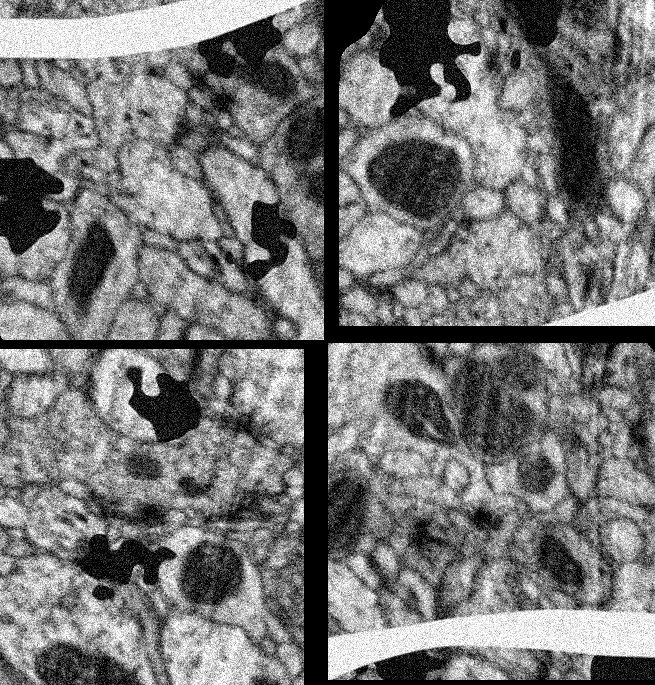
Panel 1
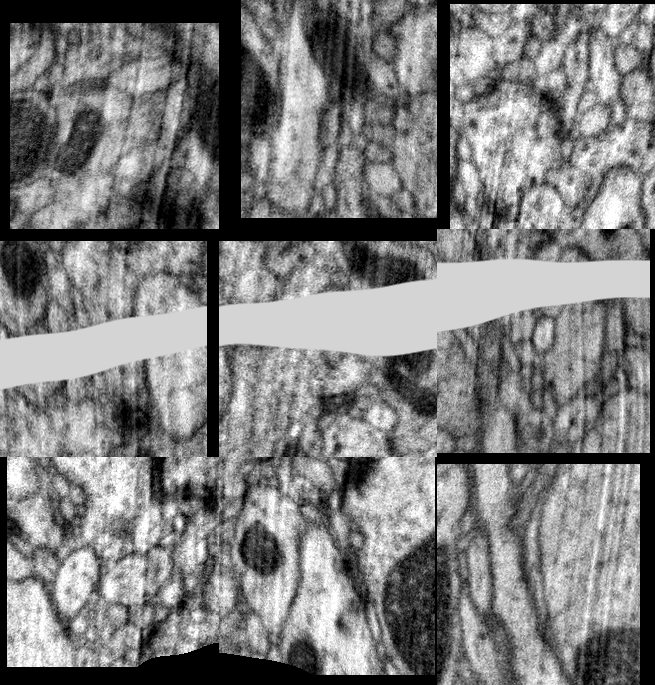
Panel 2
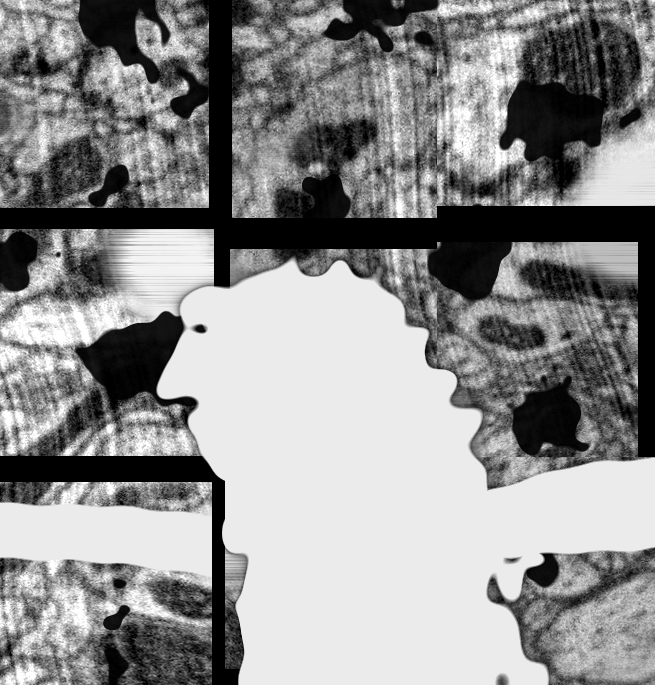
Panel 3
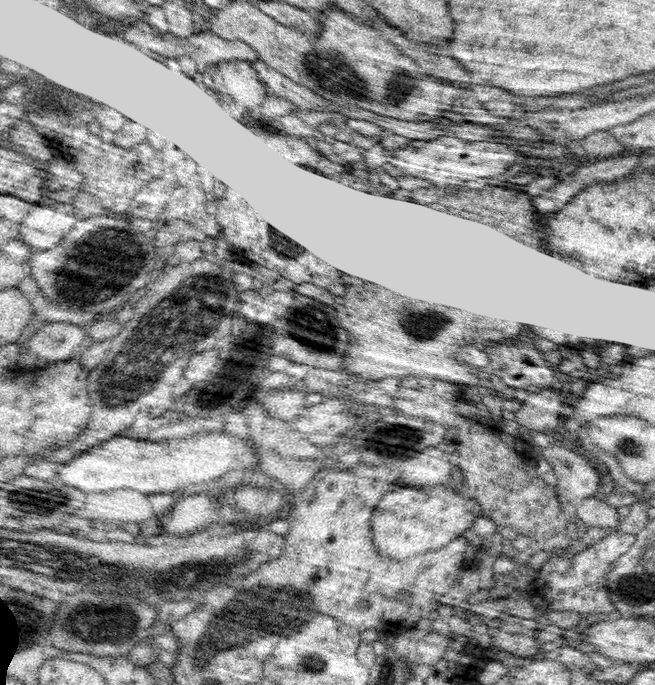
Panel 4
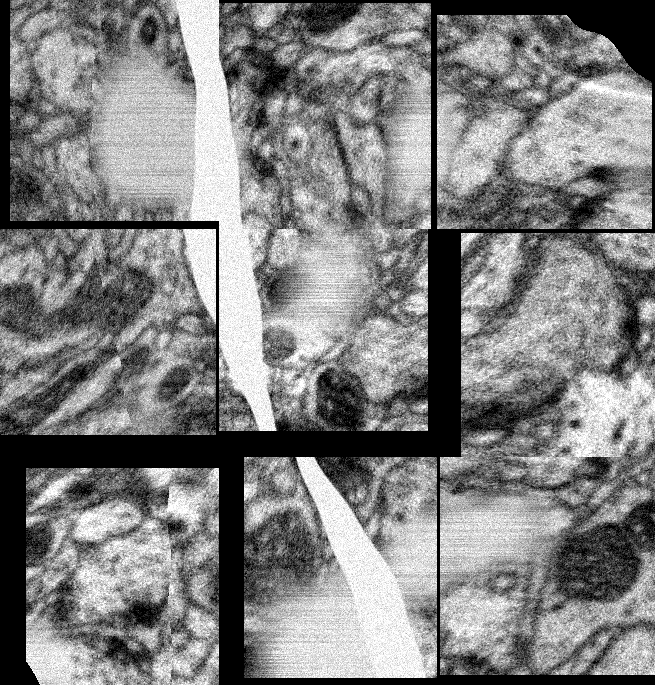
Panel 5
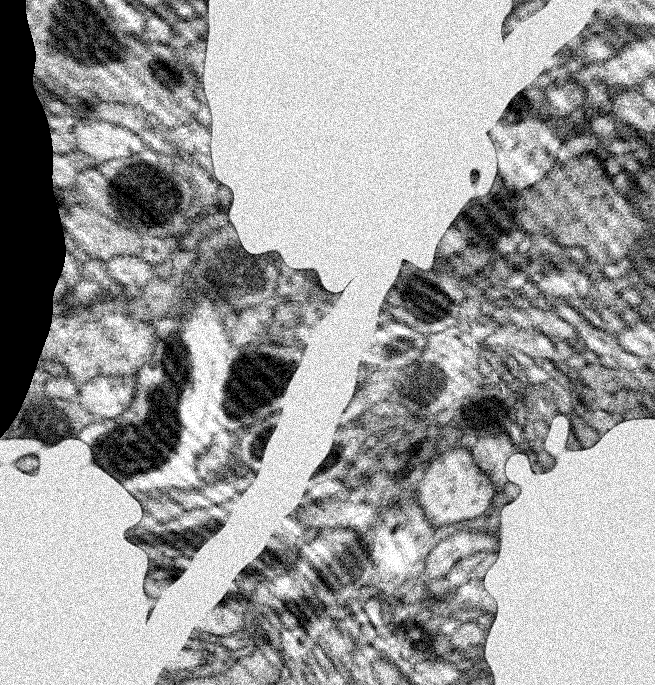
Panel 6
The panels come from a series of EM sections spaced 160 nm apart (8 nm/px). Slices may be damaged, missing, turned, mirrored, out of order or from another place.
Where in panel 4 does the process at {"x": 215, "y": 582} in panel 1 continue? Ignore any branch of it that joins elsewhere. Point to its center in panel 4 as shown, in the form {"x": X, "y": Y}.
{"x": 646, "y": 452}

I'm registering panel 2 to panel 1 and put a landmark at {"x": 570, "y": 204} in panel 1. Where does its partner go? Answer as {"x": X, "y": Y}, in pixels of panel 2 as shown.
{"x": 351, "y": 53}

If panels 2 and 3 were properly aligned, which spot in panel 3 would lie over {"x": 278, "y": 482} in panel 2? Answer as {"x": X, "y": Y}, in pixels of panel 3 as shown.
{"x": 455, "y": 316}

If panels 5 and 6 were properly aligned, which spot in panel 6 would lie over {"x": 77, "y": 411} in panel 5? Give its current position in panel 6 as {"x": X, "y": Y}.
{"x": 204, "y": 477}

